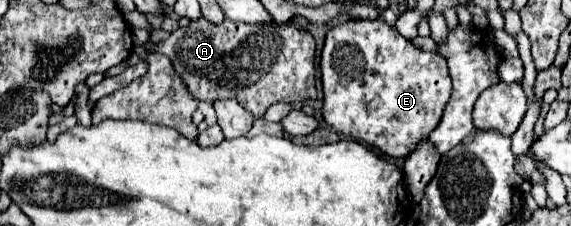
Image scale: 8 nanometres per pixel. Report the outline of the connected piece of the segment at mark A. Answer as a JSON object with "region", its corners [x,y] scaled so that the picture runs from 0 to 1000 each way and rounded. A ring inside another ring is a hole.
{"region":[[[345,80],[345,88],[338,88],[327,124],[310,124],[310,133],[303,133],[299,159],[296,159],[292,177],[278,186],[275,204],[268,204],[264,186],[257,186],[257,230],[282,230],[282,239],[296,248],[299,274],[303,274],[303,292],[306,292],[306,310],[310,310],[310,327],[313,327],[313,336],[320,345],[320,363],[331,381],[331,407],[338,416],[342,442],[366,442],[366,451],[377,451],[377,442],[384,442],[384,434],[412,434],[412,442],[419,442],[422,469],[426,469],[429,487],[436,487],[447,522],[461,522],[464,487],[468,487],[475,460],[482,460],[482,451],[534,451],[534,442],[552,442],[552,425],[555,425],[555,416],[552,416],[552,283],[548,283],[548,265],[552,265],[552,177],[548,177],[548,159],[545,159],[534,124],[517,115],[513,97],[506,97],[506,106],[408,106],[408,88],[398,88],[398,80],[394,80],[387,106],[373,106],[373,97],[359,88],[359,80]]]}

